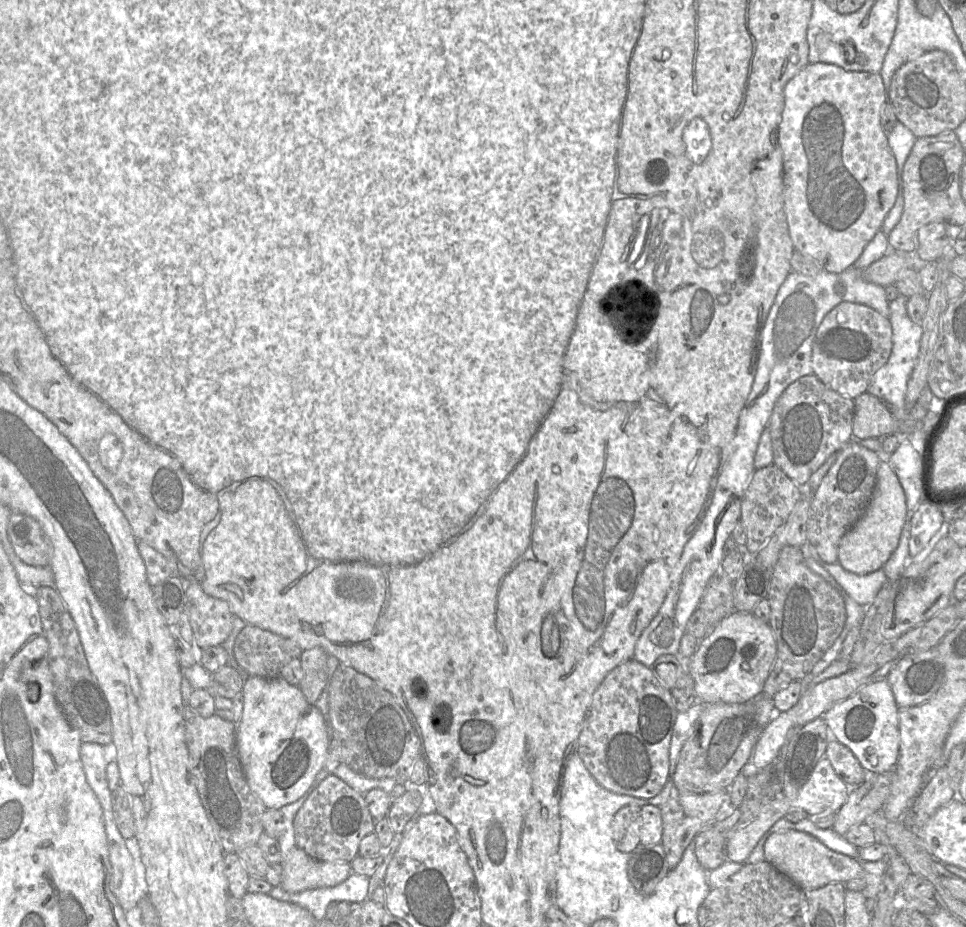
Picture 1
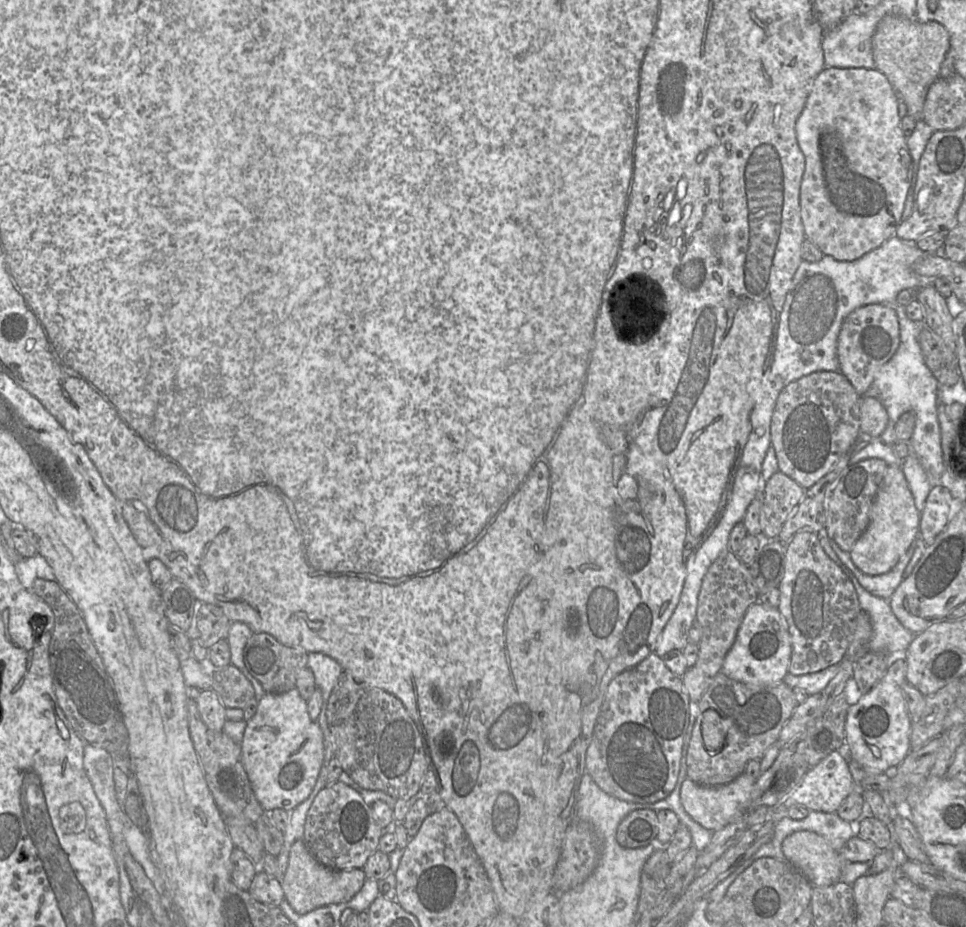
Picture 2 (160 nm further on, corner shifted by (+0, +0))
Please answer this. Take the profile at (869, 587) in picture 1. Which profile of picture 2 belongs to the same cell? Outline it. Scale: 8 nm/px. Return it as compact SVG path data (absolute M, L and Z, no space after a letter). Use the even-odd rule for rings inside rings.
M914 542L898 563L887 573L881 575L867 575L860 571L853 563L849 552L836 551L837 557L853 573L859 584L870 594L889 600L903 581L905 566L914 551Z

